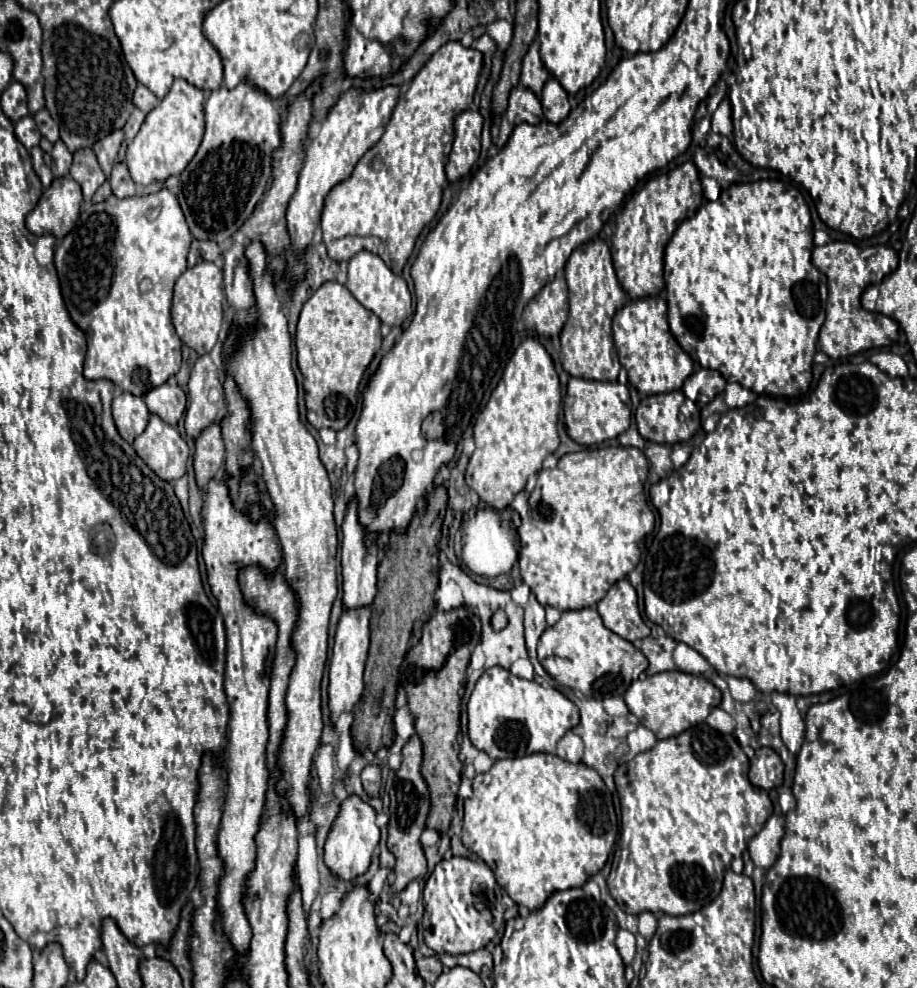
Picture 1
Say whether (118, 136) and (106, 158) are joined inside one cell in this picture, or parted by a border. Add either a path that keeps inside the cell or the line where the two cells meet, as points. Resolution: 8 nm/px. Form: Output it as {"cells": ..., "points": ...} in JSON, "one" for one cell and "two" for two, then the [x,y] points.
{"cells":"one","points":[[108,159]]}

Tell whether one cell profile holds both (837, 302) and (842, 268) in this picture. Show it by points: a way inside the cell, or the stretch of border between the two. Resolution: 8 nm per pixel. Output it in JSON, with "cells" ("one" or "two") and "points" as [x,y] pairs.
{"cells":"one","points":[[840,285]]}

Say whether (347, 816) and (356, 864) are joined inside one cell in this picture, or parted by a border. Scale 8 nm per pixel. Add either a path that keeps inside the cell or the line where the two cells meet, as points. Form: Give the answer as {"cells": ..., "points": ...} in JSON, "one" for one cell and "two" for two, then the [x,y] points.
{"cells":"one","points":[[360,853]]}

